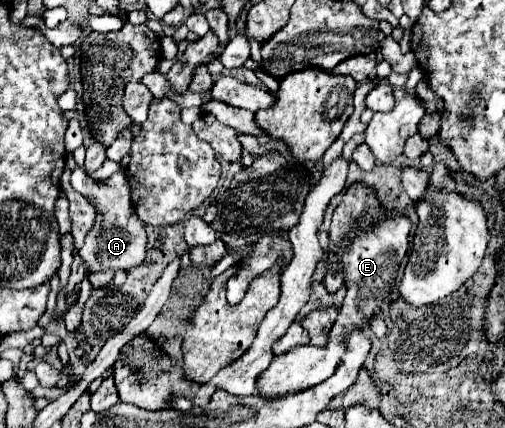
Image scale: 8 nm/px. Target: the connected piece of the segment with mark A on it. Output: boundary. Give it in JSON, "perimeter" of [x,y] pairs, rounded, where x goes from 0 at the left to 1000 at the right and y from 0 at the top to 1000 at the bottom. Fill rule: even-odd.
{"perimeter":[[[150,390],[143,400],[143,437],[158,446],[190,488],[186,530],[170,544],[162,582],[154,582],[154,596],[174,638],[190,638],[198,629],[257,633],[281,619],[289,605],[289,535],[277,507],[257,484],[257,437],[250,432],[250,404],[234,395],[218,418],[190,423],[174,414],[158,390]]]}

